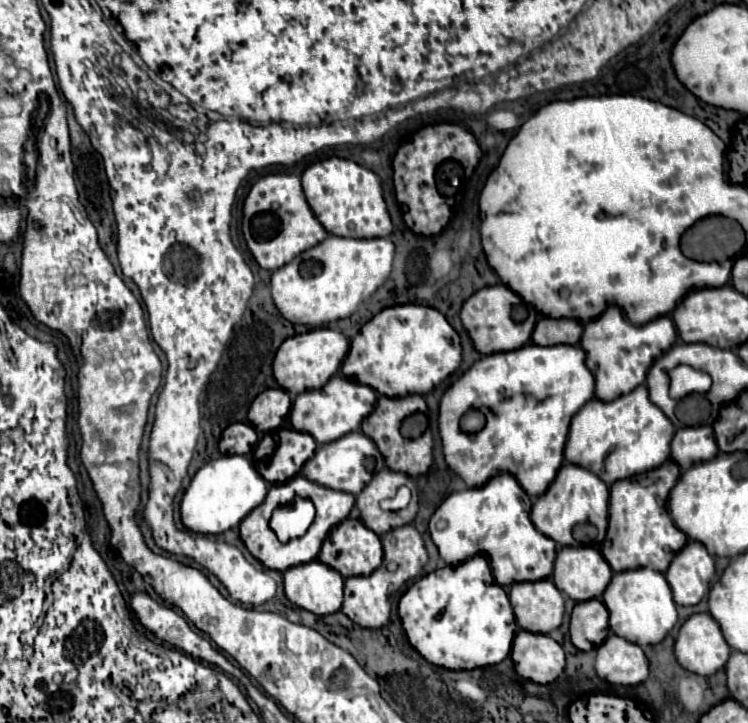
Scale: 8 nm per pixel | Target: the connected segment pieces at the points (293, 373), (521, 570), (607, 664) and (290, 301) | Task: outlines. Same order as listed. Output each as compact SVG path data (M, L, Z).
M320 328L320 330L310 330L304 334L290 336L282 342L282 348L278 348L276 352L276 358L272 364L274 378L292 396L314 388L322 388L322 384L326 384L338 372L342 360L348 354L348 348L350 348L350 342L346 340L346 336L330 328Z
M498 474L482 488L450 494L430 518L430 536L446 564L460 564L472 556L488 556L494 578L502 586L536 582L552 576L556 542L536 530L530 520L532 502L510 474Z
M612 634L598 648L596 674L610 684L636 686L648 678L648 660L642 648Z
M328 236L326 240L322 240L322 244L316 244L314 248L298 254L290 264L278 268L274 274L272 274L272 298L274 298L274 304L276 308L282 312L282 316L286 320L290 320L292 324L308 324L308 326L318 326L318 324L326 324L326 322L334 322L334 320L340 320L340 318L348 318L350 314L356 312L358 304L366 298L366 296L372 296L384 282L386 278L390 276L390 270L392 270L392 258L394 258L394 242L390 238L370 238L370 240L364 240L364 238L342 238L342 236Z

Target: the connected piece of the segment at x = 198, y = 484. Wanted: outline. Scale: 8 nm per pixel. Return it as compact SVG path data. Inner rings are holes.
M222 456L202 466L184 492L180 512L188 530L198 534L220 534L242 522L242 518L254 510L268 494L268 482L258 476L248 456Z

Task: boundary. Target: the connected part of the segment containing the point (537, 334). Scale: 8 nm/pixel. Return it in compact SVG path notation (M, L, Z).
M540 318L534 332L532 342L538 346L554 346L554 344L578 344L582 336L582 324L570 318Z

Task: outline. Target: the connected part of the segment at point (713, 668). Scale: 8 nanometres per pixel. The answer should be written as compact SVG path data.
M692 614L680 628L674 652L686 670L706 676L724 668L730 646L710 614Z

